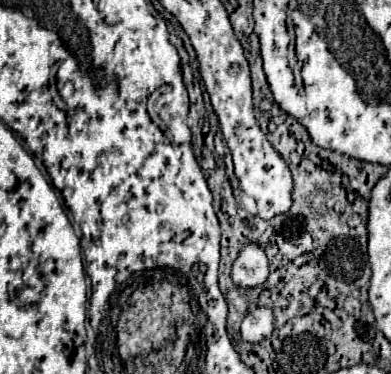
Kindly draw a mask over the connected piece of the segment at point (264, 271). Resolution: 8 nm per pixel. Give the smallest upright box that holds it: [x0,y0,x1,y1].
[232,245,268,287]

